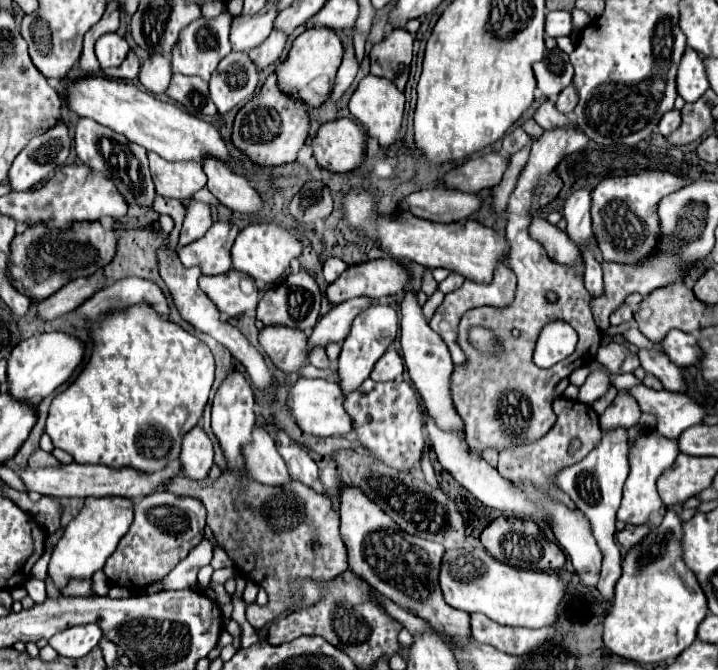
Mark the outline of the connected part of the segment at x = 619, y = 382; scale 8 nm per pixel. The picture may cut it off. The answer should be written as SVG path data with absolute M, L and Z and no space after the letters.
M609 372L609 380L613 380L613 384L617 388L633 388L633 386L641 384L641 380L635 378L633 374L611 374Z

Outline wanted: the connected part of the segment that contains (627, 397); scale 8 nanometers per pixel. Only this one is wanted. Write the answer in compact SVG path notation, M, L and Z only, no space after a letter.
M619 390L611 406L599 416L599 422L603 430L611 430L617 426L629 428L633 424L639 424L639 418L641 410L637 406L637 400L627 390Z

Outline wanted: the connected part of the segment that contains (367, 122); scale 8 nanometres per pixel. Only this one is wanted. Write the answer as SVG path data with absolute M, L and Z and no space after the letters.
M373 74L365 76L357 90L353 92L349 100L349 112L355 116L355 120L367 130L371 138L377 138L381 148L391 146L399 138L401 122L403 122L403 108L405 108L405 96L395 86L389 86L385 78L377 78Z

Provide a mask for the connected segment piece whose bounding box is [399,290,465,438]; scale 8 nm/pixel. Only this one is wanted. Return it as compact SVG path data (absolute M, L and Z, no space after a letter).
M413 290L405 292L401 298L401 350L403 350L403 360L409 372L409 378L413 380L417 392L423 398L423 404L429 412L429 416L435 420L435 424L445 430L445 432L457 432L461 438L465 438L465 428L461 422L461 416L457 414L451 398L451 374L453 374L453 360L449 354L449 348L441 338L437 336L435 330L427 324L423 310L417 302L417 294Z

